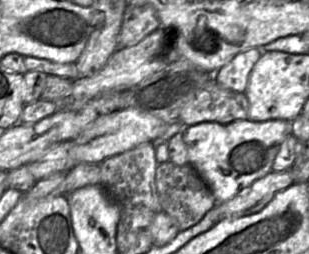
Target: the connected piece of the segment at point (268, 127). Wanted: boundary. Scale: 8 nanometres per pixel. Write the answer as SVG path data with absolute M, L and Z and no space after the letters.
M236 120L228 124L202 122L181 131L187 147L188 165L206 182L215 200L226 202L254 181L270 173L283 141L290 135L291 122Z

